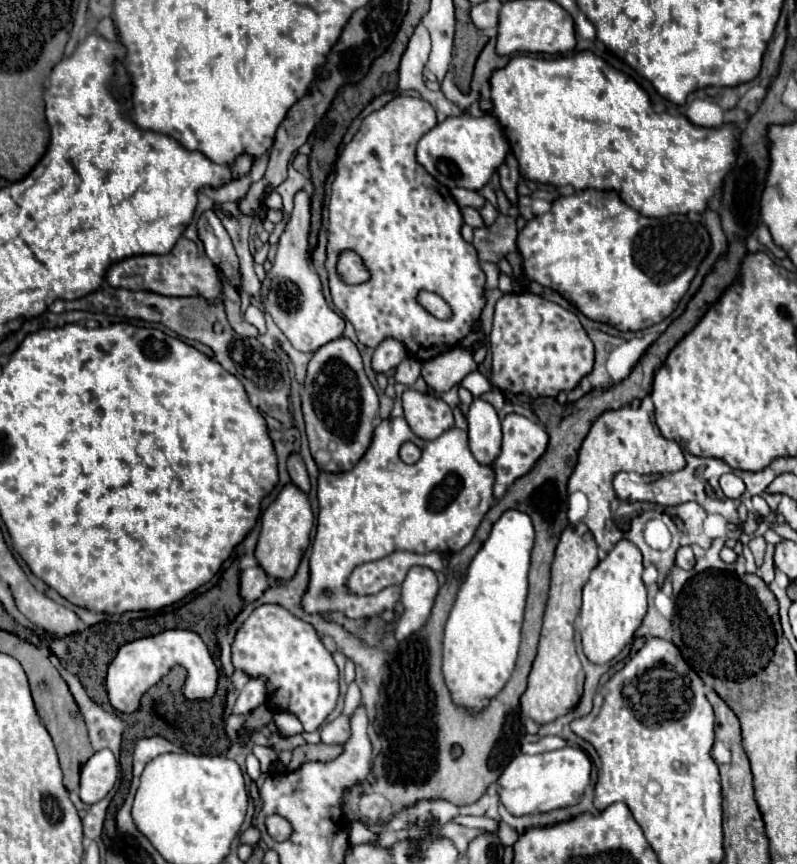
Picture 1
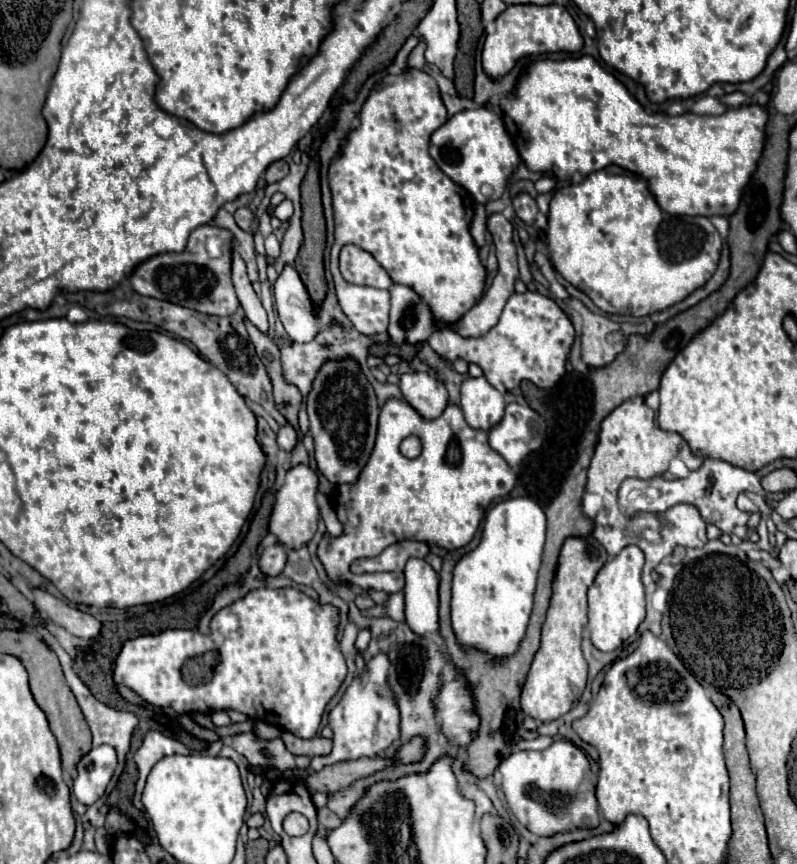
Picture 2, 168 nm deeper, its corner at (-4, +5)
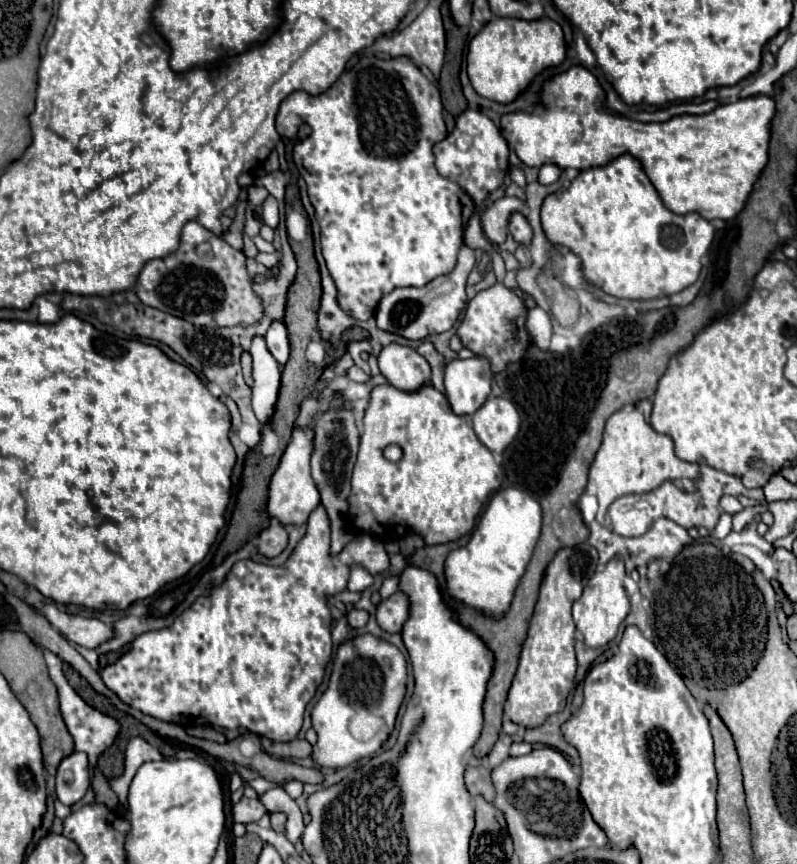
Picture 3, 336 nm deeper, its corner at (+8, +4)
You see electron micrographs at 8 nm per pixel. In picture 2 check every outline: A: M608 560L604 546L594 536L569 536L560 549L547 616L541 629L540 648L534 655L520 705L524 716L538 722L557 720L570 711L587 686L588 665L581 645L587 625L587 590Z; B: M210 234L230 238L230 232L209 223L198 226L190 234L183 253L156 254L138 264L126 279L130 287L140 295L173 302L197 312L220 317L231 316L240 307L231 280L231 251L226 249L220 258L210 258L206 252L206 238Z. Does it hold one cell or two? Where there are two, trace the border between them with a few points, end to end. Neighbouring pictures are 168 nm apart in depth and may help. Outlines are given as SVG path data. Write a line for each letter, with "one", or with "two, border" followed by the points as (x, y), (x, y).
A: one
B: one

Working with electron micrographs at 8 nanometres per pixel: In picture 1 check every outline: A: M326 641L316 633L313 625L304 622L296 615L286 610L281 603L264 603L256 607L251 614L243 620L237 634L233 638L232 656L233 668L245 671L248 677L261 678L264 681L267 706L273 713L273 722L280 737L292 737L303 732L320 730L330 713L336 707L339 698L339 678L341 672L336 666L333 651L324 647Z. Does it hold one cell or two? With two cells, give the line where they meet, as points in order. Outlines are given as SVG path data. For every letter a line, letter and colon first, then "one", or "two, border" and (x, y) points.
A: two, border (277, 712), (286, 711), (292, 714), (299, 721), (303, 731)

